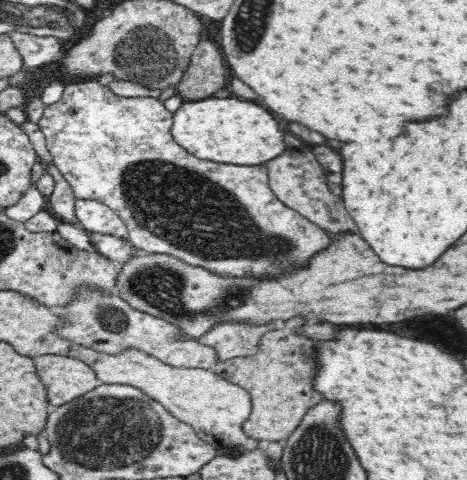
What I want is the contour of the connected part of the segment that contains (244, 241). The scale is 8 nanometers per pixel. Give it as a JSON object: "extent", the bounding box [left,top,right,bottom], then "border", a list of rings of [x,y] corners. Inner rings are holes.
{"extent":[37,80,328,275],"border":[[[93,80],[66,84],[60,99],[43,109],[37,125],[40,131],[42,131],[42,135],[44,135],[45,145],[48,153],[50,153],[50,157],[52,157],[53,164],[70,184],[75,198],[95,199],[112,209],[126,225],[129,232],[128,239],[137,251],[176,255],[180,259],[186,259],[186,263],[202,265],[202,267],[208,267],[212,271],[226,273],[226,275],[260,275],[260,273],[276,275],[276,271],[282,271],[282,269],[286,269],[286,267],[290,267],[294,263],[296,265],[306,263],[312,253],[316,253],[316,251],[320,251],[320,249],[324,249],[328,245],[328,235],[324,233],[324,230],[278,199],[278,196],[269,186],[268,169],[264,165],[244,167],[242,165],[228,165],[228,163],[220,165],[220,163],[200,161],[200,159],[190,155],[173,140],[171,136],[172,122],[173,113],[166,110],[163,101],[158,100],[158,98],[120,97],[112,93],[108,86],[100,86],[97,80]]]}

